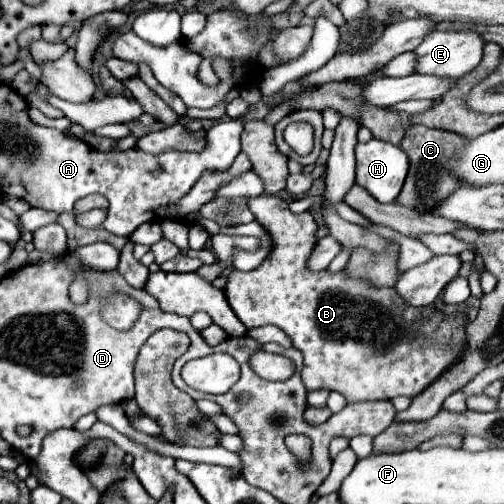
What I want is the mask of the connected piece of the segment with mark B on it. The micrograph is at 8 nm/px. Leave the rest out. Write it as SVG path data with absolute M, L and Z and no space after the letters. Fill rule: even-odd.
M269 194L247 198L249 210L255 214L255 220L267 230L273 242L273 250L267 260L261 262L259 268L251 272L233 270L225 284L225 296L239 320L247 328L257 328L265 324L273 324L281 328L293 342L295 348L303 352L305 366L301 372L303 384L327 384L329 390L335 390L347 398L347 402L363 402L363 400L391 400L395 396L417 396L423 388L427 388L437 376L443 374L445 368L459 360L463 354L463 328L465 322L461 314L447 316L439 310L431 308L407 308L399 296L395 296L393 288L373 288L361 280L349 280L343 272L329 274L327 270L311 272L307 268L307 258L315 246L317 224L309 212L291 214L287 210L285 200Z

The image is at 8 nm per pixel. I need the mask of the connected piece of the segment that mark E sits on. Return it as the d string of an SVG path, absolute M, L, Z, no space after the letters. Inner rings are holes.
M461 30L461 32L429 32L425 40L413 50L417 56L415 62L415 72L417 74L429 74L429 76L439 76L439 78L451 78L457 80L471 72L481 56L483 56L483 40L479 34L471 30Z

